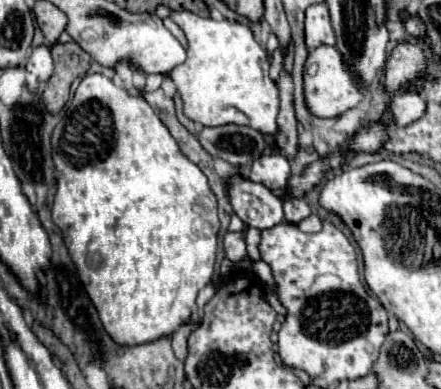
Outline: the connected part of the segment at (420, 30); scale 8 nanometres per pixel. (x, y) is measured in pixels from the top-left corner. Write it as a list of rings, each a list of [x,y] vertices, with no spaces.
[[[407,17],[407,19],[403,19],[403,23],[405,23],[405,29],[411,35],[415,35],[415,37],[419,37],[419,35],[425,33],[425,25],[423,25],[423,21],[419,17]]]

